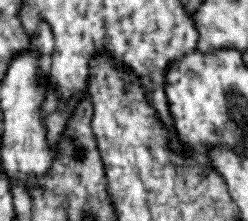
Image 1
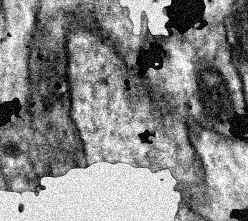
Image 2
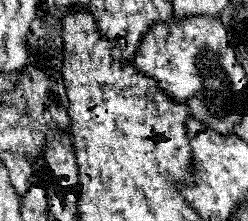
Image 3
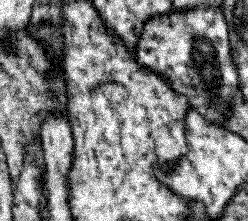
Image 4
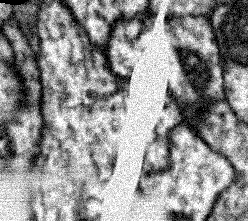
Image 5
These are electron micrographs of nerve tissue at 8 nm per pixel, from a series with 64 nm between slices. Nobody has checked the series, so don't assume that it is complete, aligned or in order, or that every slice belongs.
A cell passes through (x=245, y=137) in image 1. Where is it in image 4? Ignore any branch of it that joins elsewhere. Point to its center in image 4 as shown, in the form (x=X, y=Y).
(x=190, y=47)

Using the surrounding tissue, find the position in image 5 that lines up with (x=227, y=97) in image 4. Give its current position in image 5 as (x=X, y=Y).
(x=216, y=117)

